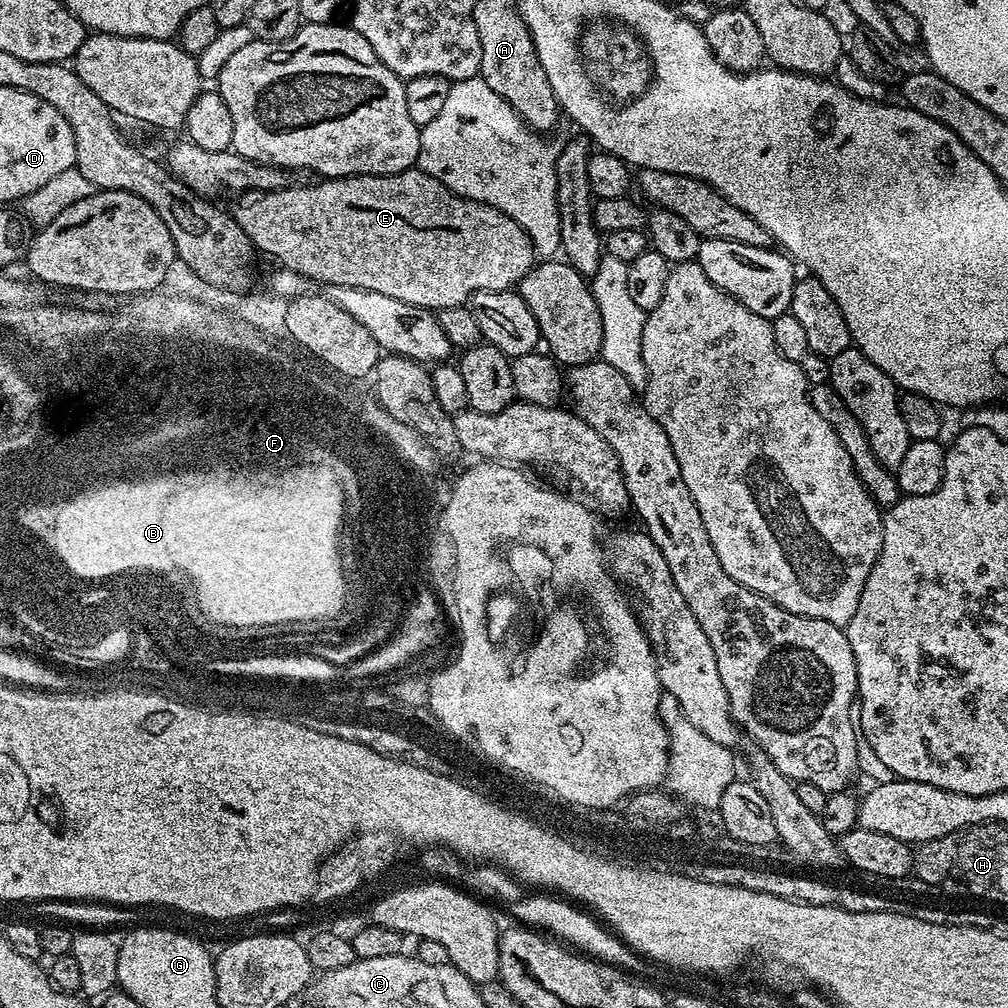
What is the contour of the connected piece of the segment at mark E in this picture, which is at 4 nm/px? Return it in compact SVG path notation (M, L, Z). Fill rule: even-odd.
M419 167L407 168L393 176L341 176L339 178L324 178L315 184L309 182L295 188L283 188L273 192L246 192L239 197L234 207L234 215L238 226L250 238L253 249L257 253L265 252L277 260L280 268L288 268L297 272L309 282L321 280L324 286L354 286L362 290L375 290L378 294L386 294L386 298L398 298L398 302L410 302L410 306L418 306L429 310L441 308L463 308L476 292L506 292L515 289L520 279L537 263L538 257L530 238L502 210L494 210L494 206L486 206L482 202L468 200L465 196L454 194L438 178L430 178L430 174L421 172Z

